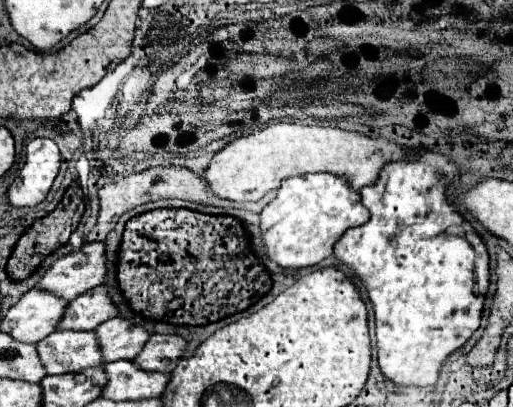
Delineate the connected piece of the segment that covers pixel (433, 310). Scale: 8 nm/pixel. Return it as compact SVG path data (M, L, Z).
M410 149L410 157L408 159L386 163L386 169L382 169L382 173L376 179L376 183L360 189L362 203L370 211L370 221L360 225L360 227L348 229L342 235L342 239L336 243L336 247L334 247L334 255L340 261L344 261L360 277L360 281L368 289L370 301L372 301L374 311L376 311L378 363L380 363L380 369L382 369L384 377L390 379L396 385L418 385L418 387L434 385L438 381L438 375L440 375L440 369L442 369L442 363L446 361L446 357L452 355L454 351L458 351L472 337L472 333L480 327L480 317L482 317L482 309L484 309L484 297L486 297L486 291L488 291L488 285L490 285L490 257L488 257L488 249L486 249L482 237L476 233L476 229L458 213L458 209L446 197L446 187L452 187L458 177L460 177L460 167L450 157L444 157L444 155L434 153L434 151L422 151L422 153L418 153L414 157L414 149Z

